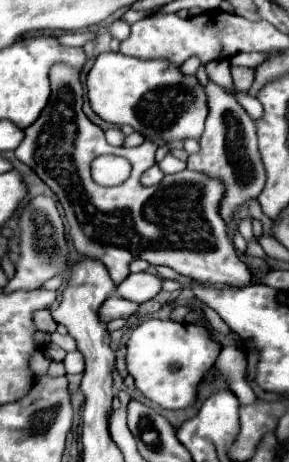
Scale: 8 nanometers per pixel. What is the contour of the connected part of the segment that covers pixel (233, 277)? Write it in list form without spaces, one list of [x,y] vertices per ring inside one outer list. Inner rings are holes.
[[[54,65],[50,71],[52,81],[52,95],[48,105],[44,107],[42,115],[26,129],[24,141],[18,145],[16,159],[26,163],[36,171],[36,175],[56,193],[58,201],[66,211],[66,219],[70,223],[70,237],[80,255],[100,259],[112,277],[114,283],[120,283],[130,273],[130,263],[134,259],[146,259],[150,265],[166,265],[180,275],[192,277],[202,283],[232,283],[232,285],[246,285],[252,275],[248,267],[236,255],[234,245],[228,241],[226,223],[220,215],[220,203],[224,199],[224,183],[216,177],[210,177],[200,171],[188,171],[188,181],[182,183],[160,183],[154,187],[142,187],[140,175],[144,169],[154,165],[156,143],[144,141],[138,147],[112,147],[104,139],[104,131],[94,125],[82,113],[82,85],[80,75],[76,69]],[[100,155],[120,155],[126,157],[132,165],[130,177],[118,187],[100,187],[90,177],[90,163]]]

